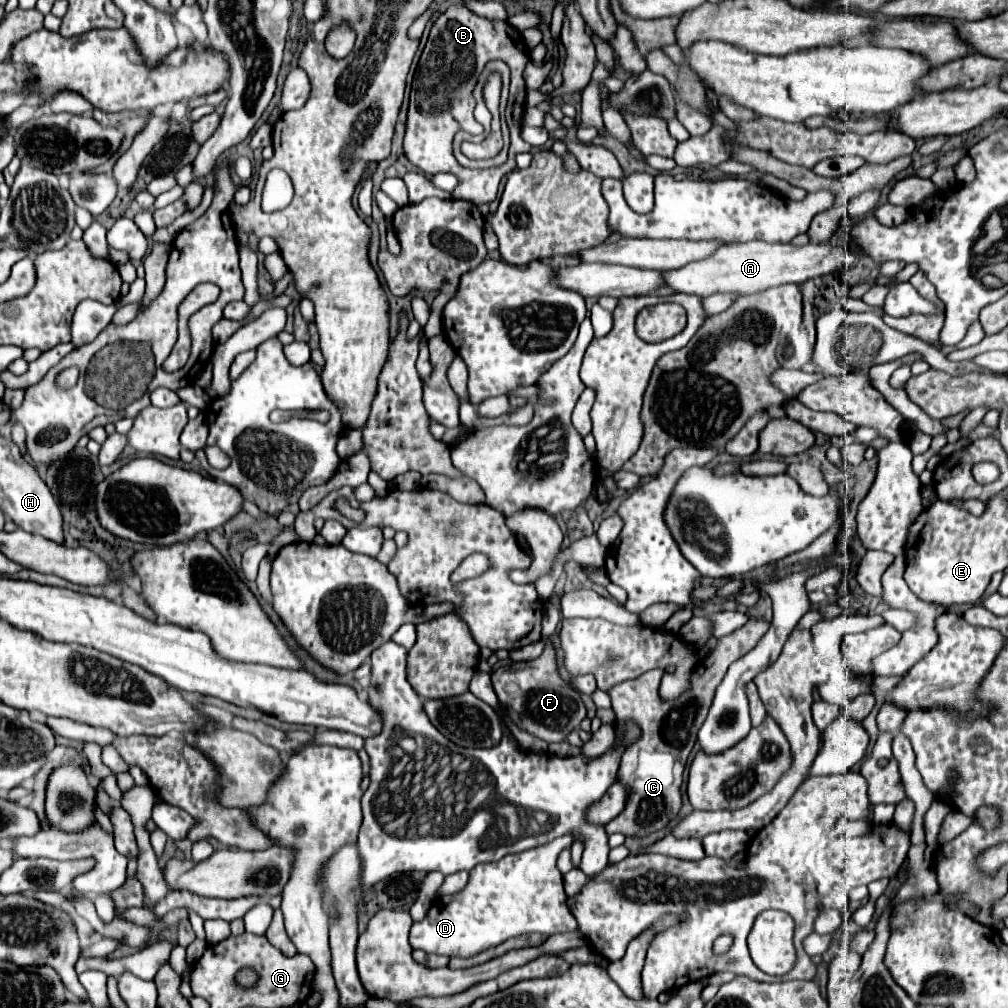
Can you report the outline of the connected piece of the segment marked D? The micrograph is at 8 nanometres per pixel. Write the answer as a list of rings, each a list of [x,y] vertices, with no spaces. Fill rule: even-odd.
[[[566,834],[544,846],[508,854],[498,862],[478,864],[478,868],[470,870],[470,880],[464,890],[438,898],[428,910],[426,918],[412,926],[412,948],[420,948],[428,954],[470,958],[488,950],[490,946],[502,944],[512,936],[530,932],[544,936],[574,932],[576,920],[566,906],[562,872],[558,872],[556,866],[558,854],[564,848],[570,848],[572,842],[574,834]]]

